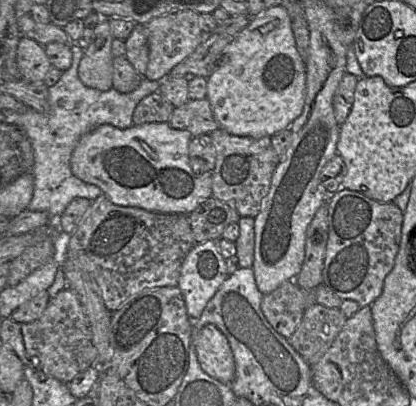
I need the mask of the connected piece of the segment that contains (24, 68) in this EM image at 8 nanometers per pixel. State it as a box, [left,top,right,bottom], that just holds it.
[16,38,52,82]

